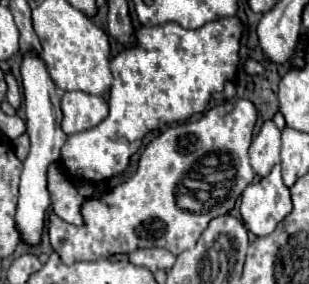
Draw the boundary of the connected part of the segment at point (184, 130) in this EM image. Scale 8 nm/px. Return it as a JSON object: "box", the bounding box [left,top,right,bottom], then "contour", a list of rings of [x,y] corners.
{"box":[48,99,258,263],"contour":[[[230,99],[224,105],[216,105],[208,109],[200,119],[186,121],[174,127],[168,127],[156,139],[152,139],[144,153],[140,155],[140,167],[132,179],[116,185],[106,191],[100,199],[88,197],[82,207],[82,225],[70,225],[62,221],[56,213],[48,217],[48,237],[52,249],[60,255],[62,263],[78,263],[78,261],[94,261],[106,259],[110,255],[128,255],[136,249],[152,249],[162,247],[170,253],[178,255],[196,245],[200,233],[206,225],[220,215],[228,215],[236,199],[242,191],[254,181],[254,169],[248,161],[248,147],[252,143],[252,131],[256,125],[258,113],[252,101],[248,99]]]}

